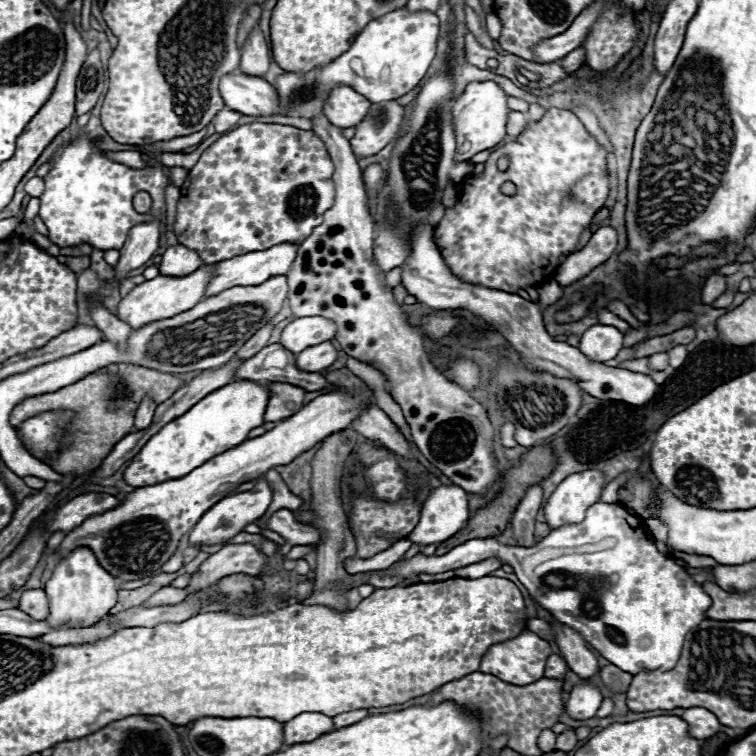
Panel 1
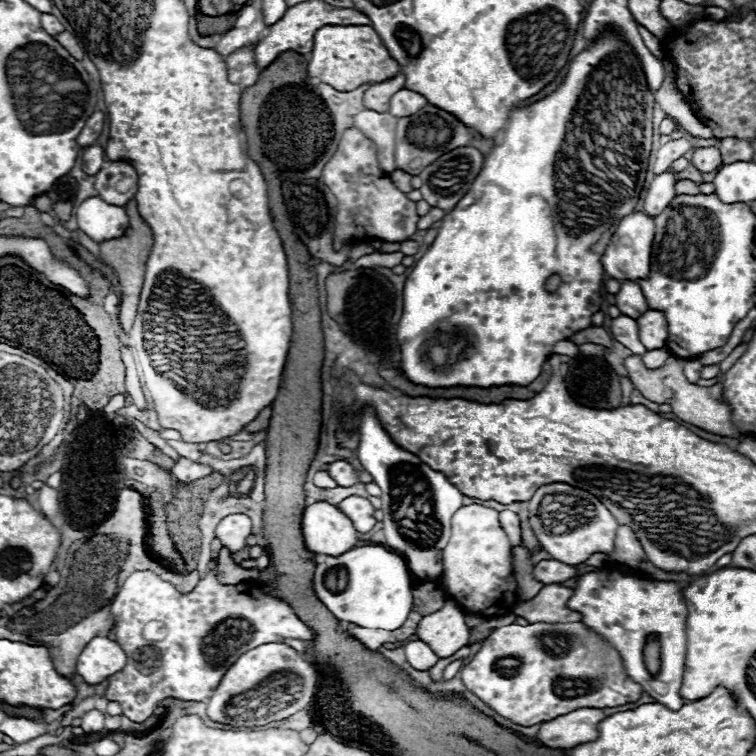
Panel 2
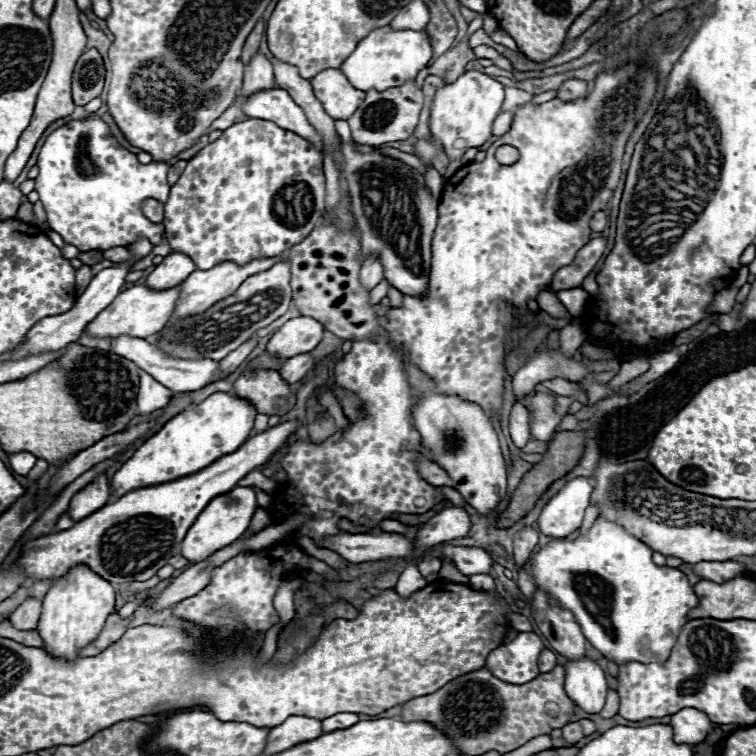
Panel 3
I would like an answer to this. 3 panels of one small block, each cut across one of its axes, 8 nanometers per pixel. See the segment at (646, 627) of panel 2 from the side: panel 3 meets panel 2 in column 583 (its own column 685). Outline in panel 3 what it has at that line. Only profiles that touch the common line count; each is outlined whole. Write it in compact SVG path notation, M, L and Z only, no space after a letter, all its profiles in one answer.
M602 518L592 524L586 536L578 536L574 540L554 538L532 558L530 574L536 586L544 588L562 608L574 614L588 642L616 664L632 660L648 662L652 658L666 660L676 636L688 622L686 614L698 604L698 596L688 584L686 574L682 574L678 568L656 566L652 562L652 550L646 544L628 534L622 526Z

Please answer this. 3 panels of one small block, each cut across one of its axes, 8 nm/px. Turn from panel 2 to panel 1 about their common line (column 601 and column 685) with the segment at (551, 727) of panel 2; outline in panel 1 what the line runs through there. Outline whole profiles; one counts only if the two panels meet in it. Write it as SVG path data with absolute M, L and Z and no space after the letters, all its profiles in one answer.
M686 708L682 718L688 722L688 736L698 740L706 740L714 736L722 726L718 718L704 708Z

